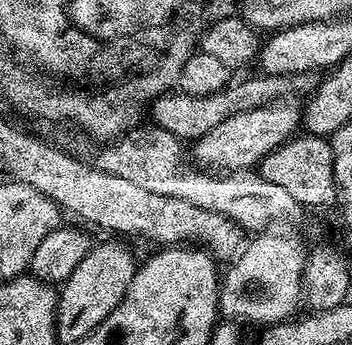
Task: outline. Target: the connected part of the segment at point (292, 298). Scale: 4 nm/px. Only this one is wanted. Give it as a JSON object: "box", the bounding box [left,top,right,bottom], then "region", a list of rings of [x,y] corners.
{"box":[218,231,306,327],"region":[[[272,231],[253,236],[252,242],[249,245],[247,242],[227,266],[229,269],[225,273],[223,270],[218,281],[218,313],[221,318],[232,323],[248,320],[259,327],[267,327],[279,325],[297,312],[296,304],[299,306],[302,301],[300,283],[306,253],[284,236],[288,235],[277,235]]]}

